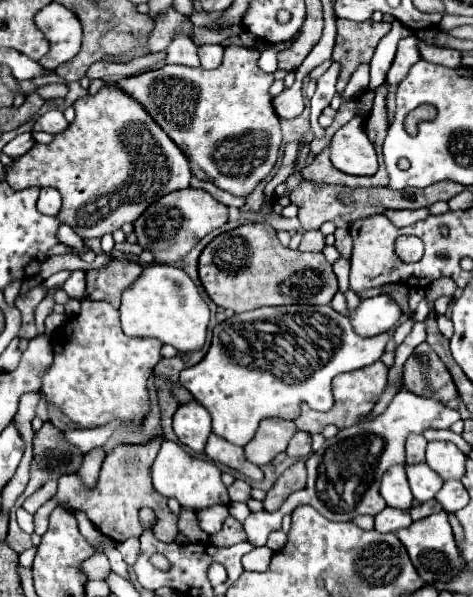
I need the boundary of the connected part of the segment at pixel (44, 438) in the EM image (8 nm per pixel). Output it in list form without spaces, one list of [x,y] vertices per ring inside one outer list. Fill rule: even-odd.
[[[44,422],[44,426],[34,434],[34,460],[50,474],[64,476],[80,470],[84,454],[80,448],[70,444],[52,422]]]

